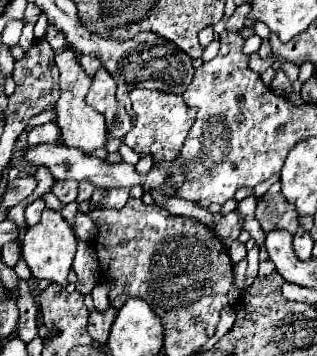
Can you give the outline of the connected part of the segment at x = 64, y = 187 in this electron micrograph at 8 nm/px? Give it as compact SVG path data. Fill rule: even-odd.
M56 180L54 186L52 186L52 192L56 194L56 198L62 204L74 202L76 194L78 194L78 182L74 182L74 180Z

